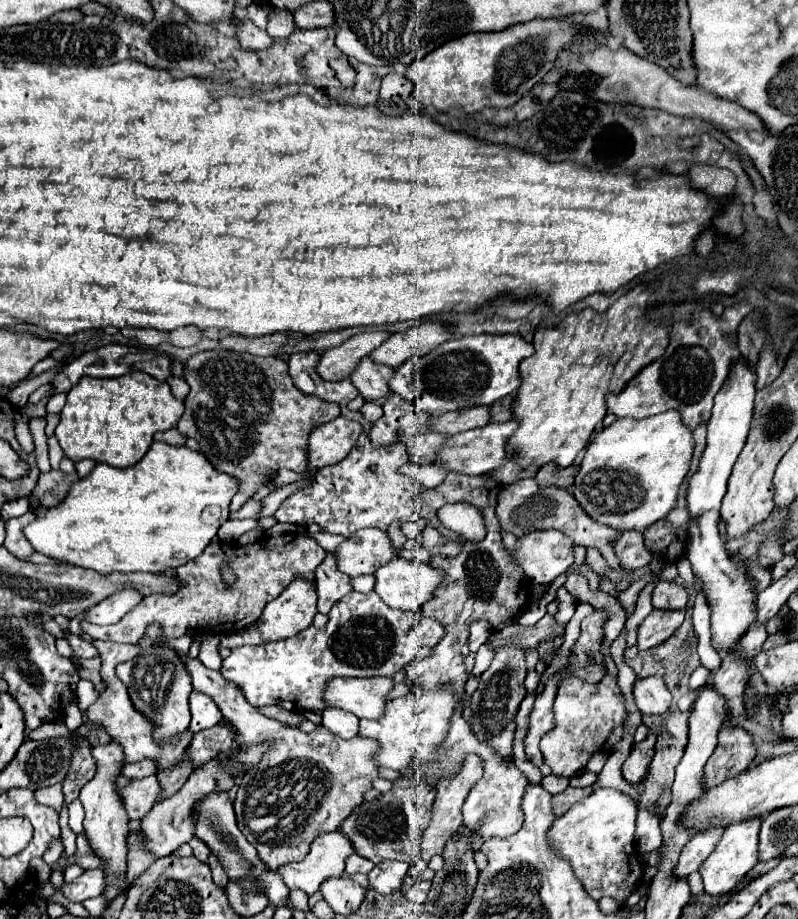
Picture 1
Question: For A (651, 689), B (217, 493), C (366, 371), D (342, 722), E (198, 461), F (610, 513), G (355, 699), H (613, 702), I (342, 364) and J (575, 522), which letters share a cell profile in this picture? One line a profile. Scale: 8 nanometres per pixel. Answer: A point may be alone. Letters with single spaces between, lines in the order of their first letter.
A
B E
C
D
F
G
H
I
J

